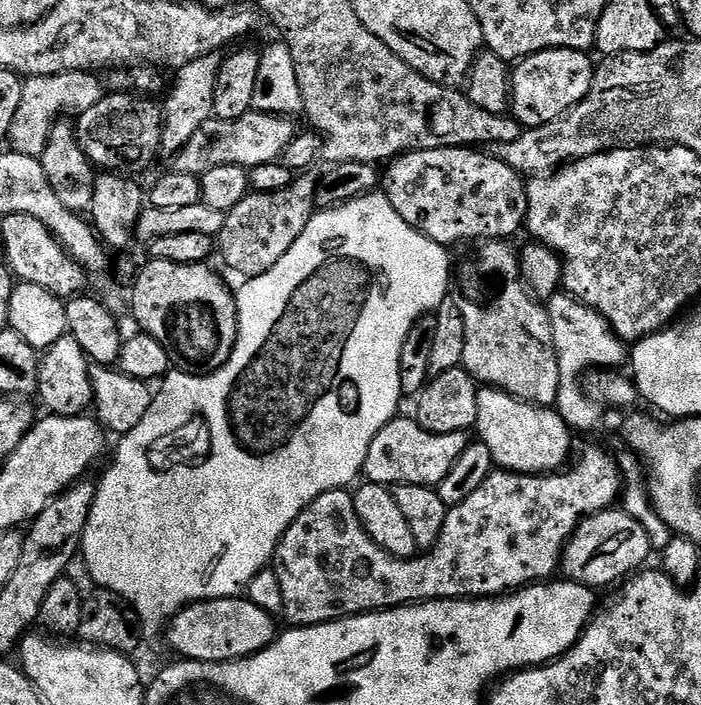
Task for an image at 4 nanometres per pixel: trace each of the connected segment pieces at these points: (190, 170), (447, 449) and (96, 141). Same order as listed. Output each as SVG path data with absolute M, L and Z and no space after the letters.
M263 110L247 112L237 120L213 118L202 122L194 138L190 138L190 142L186 142L186 146L176 153L175 171L202 177L214 170L214 166L242 166L250 170L254 166L277 163L297 134L297 125L292 125L292 122L287 116L274 116Z
M397 418L392 420L370 442L370 450L366 450L366 462L362 473L363 479L370 484L395 486L398 484L417 484L427 488L438 486L442 478L450 472L450 466L458 462L462 450L470 443L468 432L454 434L434 434L428 432L415 419Z
M124 92L106 94L102 102L90 106L90 110L79 113L75 121L76 137L80 139L80 148L88 155L88 160L97 169L104 172L117 174L136 174L139 168L144 168L155 156L161 155L160 143L162 142L162 130L164 129L164 114L159 103L156 104L144 94L127 96Z

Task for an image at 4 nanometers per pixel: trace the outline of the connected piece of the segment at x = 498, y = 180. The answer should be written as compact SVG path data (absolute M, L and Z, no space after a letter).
M475 147L435 148L397 156L383 169L382 192L411 228L445 246L463 240L495 242L521 231L528 218L525 177L497 156Z

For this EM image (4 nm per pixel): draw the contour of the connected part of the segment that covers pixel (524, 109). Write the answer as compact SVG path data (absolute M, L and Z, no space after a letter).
M551 48L519 61L512 73L512 106L513 116L527 129L537 128L556 121L578 102L590 94L596 80L597 69L592 68L592 60L587 51L579 52L573 48Z

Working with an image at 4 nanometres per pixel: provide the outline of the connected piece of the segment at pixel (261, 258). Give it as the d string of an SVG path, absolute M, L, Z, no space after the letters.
M300 174L290 186L277 192L254 192L234 206L224 217L224 225L218 237L218 256L224 259L228 268L233 268L240 278L251 278L266 274L270 266L275 266L278 258L298 242L298 234L306 230L310 218L317 211L317 177L312 174Z

